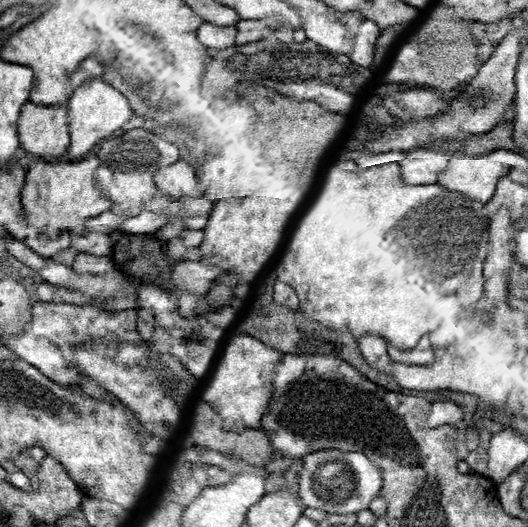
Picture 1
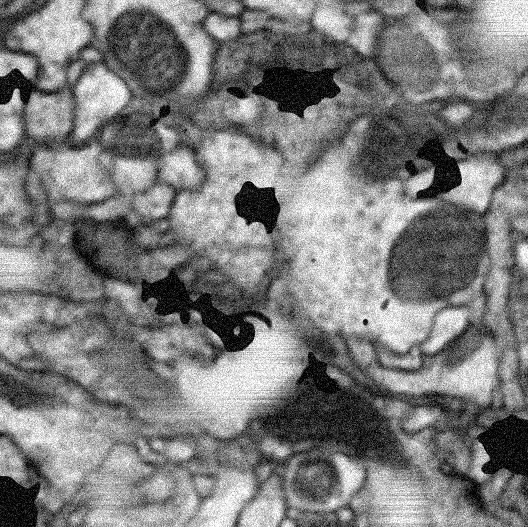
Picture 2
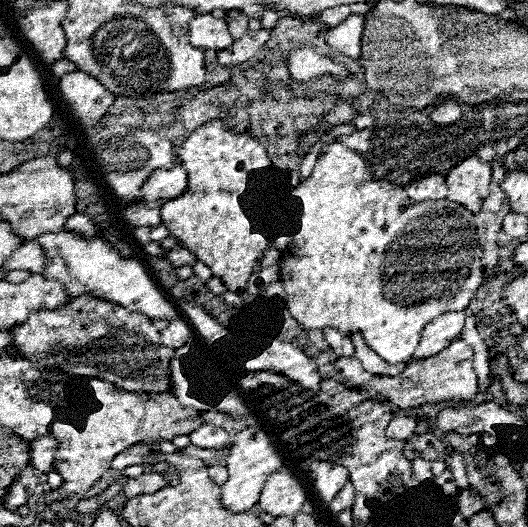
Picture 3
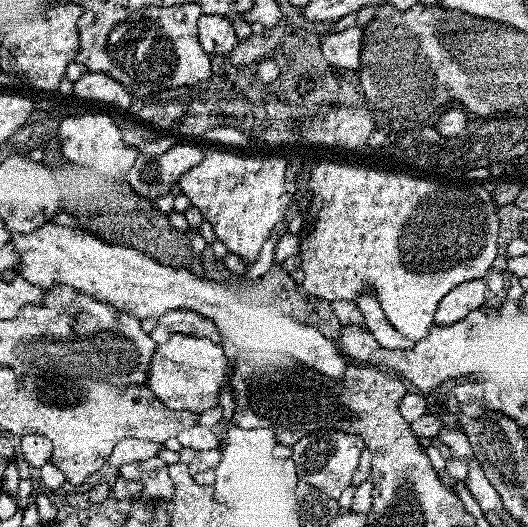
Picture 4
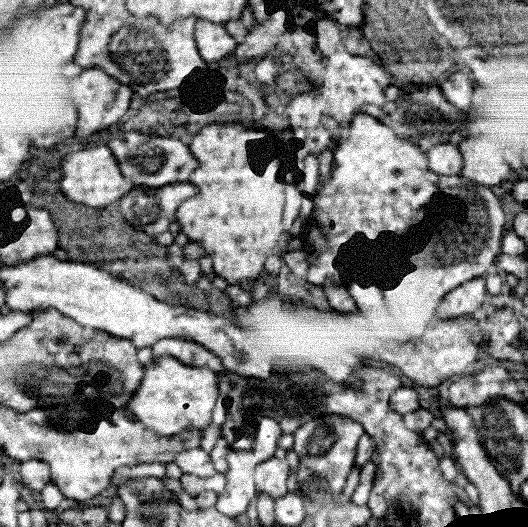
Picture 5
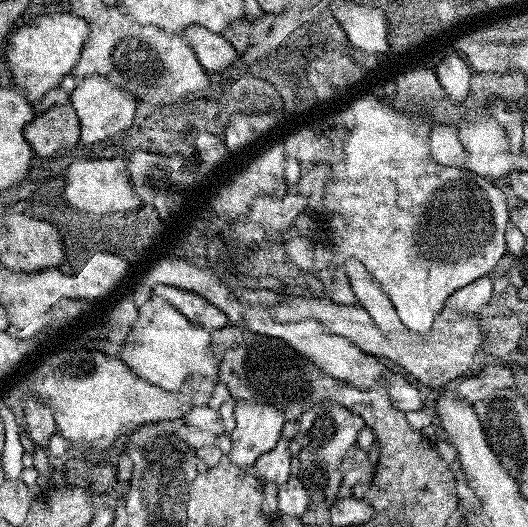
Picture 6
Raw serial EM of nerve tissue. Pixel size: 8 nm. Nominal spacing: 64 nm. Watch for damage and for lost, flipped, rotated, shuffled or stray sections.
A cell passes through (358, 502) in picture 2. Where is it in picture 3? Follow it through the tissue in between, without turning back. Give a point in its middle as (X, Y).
(345, 499)

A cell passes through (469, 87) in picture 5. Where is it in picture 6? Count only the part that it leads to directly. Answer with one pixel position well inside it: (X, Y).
(453, 76)

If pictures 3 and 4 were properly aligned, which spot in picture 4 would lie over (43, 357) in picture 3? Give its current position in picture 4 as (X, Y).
(34, 355)

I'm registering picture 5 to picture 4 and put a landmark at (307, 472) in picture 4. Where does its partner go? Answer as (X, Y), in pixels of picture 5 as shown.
(307, 463)

